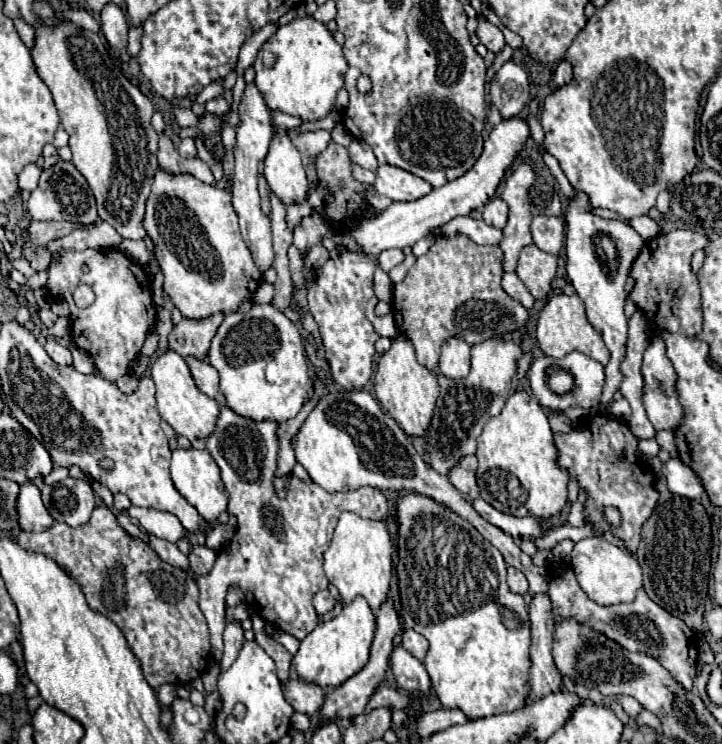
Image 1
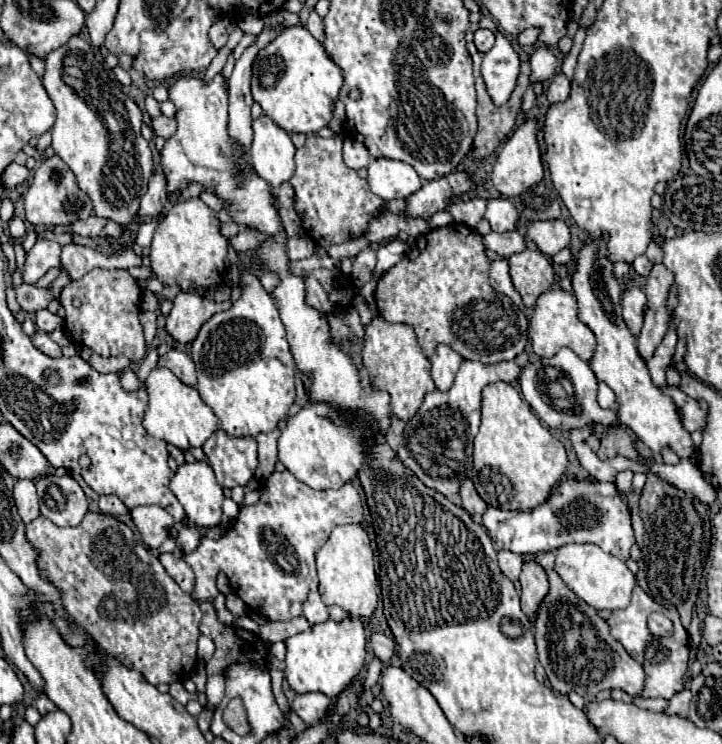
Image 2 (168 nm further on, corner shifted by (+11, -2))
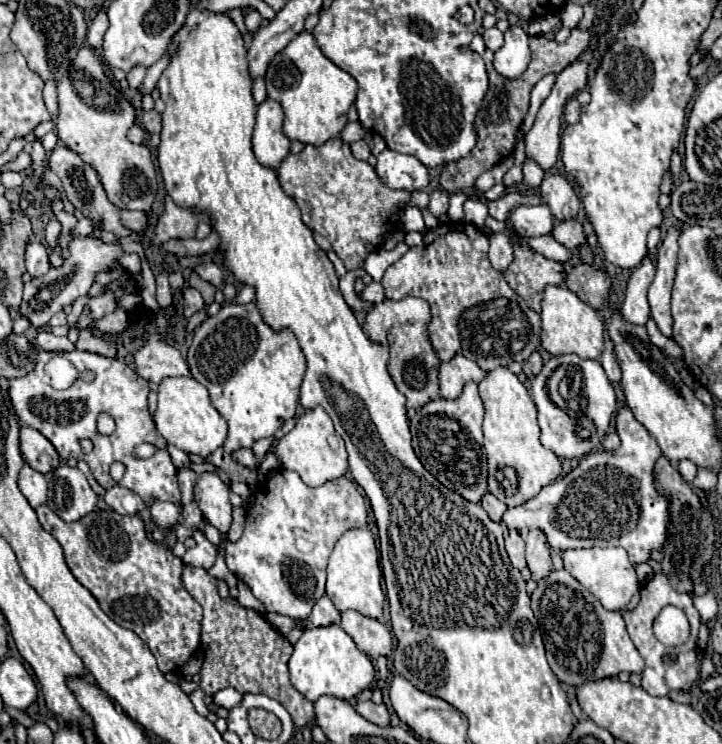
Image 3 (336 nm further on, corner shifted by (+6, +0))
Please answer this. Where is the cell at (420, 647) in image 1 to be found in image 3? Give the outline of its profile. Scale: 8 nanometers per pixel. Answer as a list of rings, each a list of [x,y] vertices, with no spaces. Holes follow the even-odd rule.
[[[344,611],[342,613],[342,629],[356,641],[356,645],[366,651],[372,659],[376,657],[388,657],[394,649],[392,633],[376,619],[364,617],[356,611]]]

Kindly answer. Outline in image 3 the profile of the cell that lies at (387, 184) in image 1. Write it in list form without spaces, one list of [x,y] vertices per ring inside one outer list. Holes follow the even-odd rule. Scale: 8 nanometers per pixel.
[[[384,149],[378,155],[376,173],[384,185],[390,189],[420,191],[428,187],[428,169],[412,155],[402,155],[390,149]]]

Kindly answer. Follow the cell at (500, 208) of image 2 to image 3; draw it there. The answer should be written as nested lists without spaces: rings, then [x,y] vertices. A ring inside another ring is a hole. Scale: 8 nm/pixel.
[[[514,207],[508,213],[508,225],[518,235],[548,235],[554,227],[554,217],[548,207]]]

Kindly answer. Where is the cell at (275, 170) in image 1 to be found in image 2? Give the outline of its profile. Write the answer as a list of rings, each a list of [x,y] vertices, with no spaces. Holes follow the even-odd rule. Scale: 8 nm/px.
[[[267,115],[253,119],[253,143],[249,161],[253,169],[273,187],[289,181],[295,173],[295,145],[291,137]]]

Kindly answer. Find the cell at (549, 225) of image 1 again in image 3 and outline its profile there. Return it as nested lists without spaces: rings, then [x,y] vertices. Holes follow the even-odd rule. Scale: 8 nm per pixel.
[[[566,219],[566,221],[560,221],[554,225],[552,229],[552,237],[564,245],[566,249],[578,249],[580,243],[584,243],[584,231],[582,231],[582,225],[574,219]]]

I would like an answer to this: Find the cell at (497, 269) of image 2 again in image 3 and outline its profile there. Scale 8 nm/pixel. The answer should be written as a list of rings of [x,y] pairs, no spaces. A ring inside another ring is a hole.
[[[506,231],[502,235],[498,235],[498,233],[490,235],[488,257],[496,271],[504,273],[508,269],[508,265],[512,263],[512,247],[510,247],[510,239],[506,239]]]

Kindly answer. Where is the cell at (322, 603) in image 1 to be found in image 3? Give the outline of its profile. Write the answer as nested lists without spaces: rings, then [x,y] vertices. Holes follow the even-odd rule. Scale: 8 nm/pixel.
[[[322,595],[312,613],[308,615],[308,621],[314,625],[314,627],[326,627],[326,625],[332,625],[332,623],[340,623],[340,611],[334,607],[334,603],[330,601],[328,595]]]

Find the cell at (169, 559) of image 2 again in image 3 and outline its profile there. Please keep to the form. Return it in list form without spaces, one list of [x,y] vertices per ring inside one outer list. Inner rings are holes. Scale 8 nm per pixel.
[[[184,565],[182,583],[204,609],[202,643],[210,649],[200,671],[200,689],[210,695],[224,687],[232,687],[238,693],[264,693],[276,699],[292,715],[296,727],[308,725],[314,719],[312,701],[298,693],[290,683],[288,659],[292,655],[292,645],[274,631],[260,613],[242,607],[236,599],[222,601],[218,595],[218,581],[206,569]]]

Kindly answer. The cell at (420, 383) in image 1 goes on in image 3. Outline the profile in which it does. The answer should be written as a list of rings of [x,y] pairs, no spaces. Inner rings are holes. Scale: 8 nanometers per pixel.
[[[406,297],[402,301],[390,301],[384,299],[382,303],[374,305],[372,311],[366,315],[364,331],[366,335],[380,345],[386,345],[390,349],[390,363],[388,371],[398,387],[400,393],[406,397],[406,409],[420,409],[428,401],[436,399],[440,395],[438,389],[438,355],[430,345],[430,339],[426,335],[426,323],[430,321],[430,307],[424,299],[418,297]]]

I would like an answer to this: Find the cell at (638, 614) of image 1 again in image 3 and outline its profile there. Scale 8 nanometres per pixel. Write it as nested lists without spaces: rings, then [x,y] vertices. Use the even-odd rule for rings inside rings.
[[[656,573],[652,575],[646,585],[642,587],[640,591],[640,601],[636,605],[636,609],[624,613],[624,621],[626,621],[626,627],[628,627],[628,635],[634,643],[634,647],[638,649],[638,653],[644,657],[646,661],[646,669],[642,673],[642,689],[648,691],[650,695],[656,695],[656,697],[664,697],[668,695],[672,689],[680,689],[680,691],[688,691],[692,687],[692,683],[698,679],[698,665],[696,665],[696,637],[698,637],[698,625],[700,625],[700,615],[692,603],[692,597],[690,595],[678,595],[668,583],[666,583],[666,577],[662,573]],[[666,605],[674,605],[674,607],[680,607],[688,621],[690,621],[690,627],[692,627],[692,633],[690,633],[690,639],[678,647],[666,647],[664,643],[660,643],[654,633],[652,633],[652,621],[656,619],[656,615],[660,613],[662,607]]]

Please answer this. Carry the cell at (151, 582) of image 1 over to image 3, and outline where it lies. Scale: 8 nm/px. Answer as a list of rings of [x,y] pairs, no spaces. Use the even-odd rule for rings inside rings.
[[[48,505],[36,509],[40,525],[62,545],[66,565],[70,567],[72,575],[94,595],[100,603],[102,611],[118,625],[132,629],[152,651],[158,661],[158,669],[162,673],[178,671],[200,647],[200,621],[202,621],[202,607],[194,601],[194,597],[182,587],[180,573],[182,573],[182,559],[174,557],[172,551],[160,543],[154,543],[144,529],[144,523],[138,515],[118,515],[116,511],[92,511],[84,519],[76,523],[62,521]]]

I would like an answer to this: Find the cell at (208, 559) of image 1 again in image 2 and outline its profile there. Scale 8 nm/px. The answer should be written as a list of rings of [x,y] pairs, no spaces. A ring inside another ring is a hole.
[[[185,525],[179,529],[179,535],[177,535],[177,547],[181,547],[183,553],[191,553],[197,545],[199,545],[199,539],[201,539],[201,531],[193,525]]]

